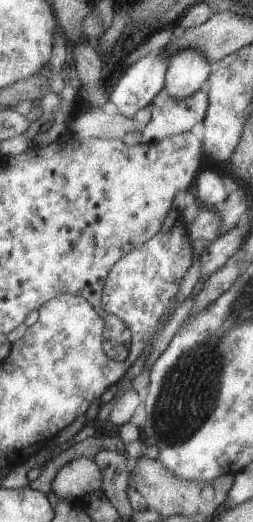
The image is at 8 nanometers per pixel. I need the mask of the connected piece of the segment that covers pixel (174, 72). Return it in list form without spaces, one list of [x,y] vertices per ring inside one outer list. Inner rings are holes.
[[[182,49],[170,58],[165,88],[174,99],[186,99],[200,91],[210,75],[208,59],[198,49]]]

